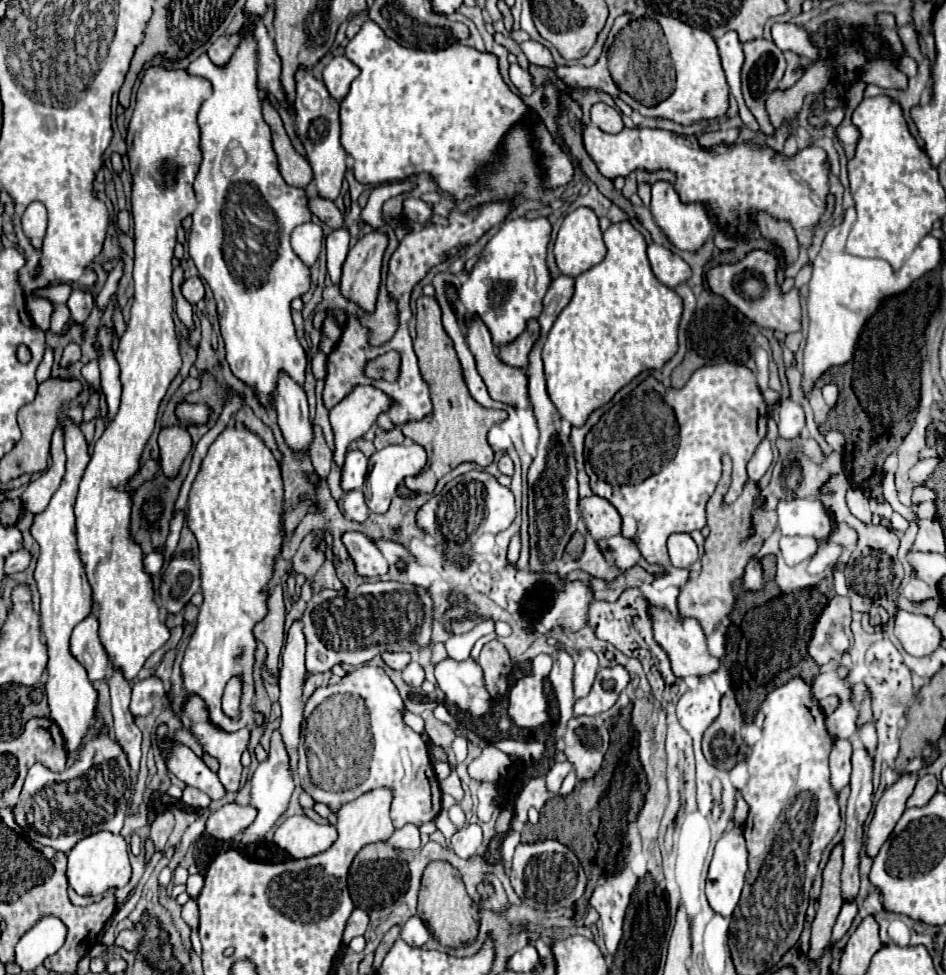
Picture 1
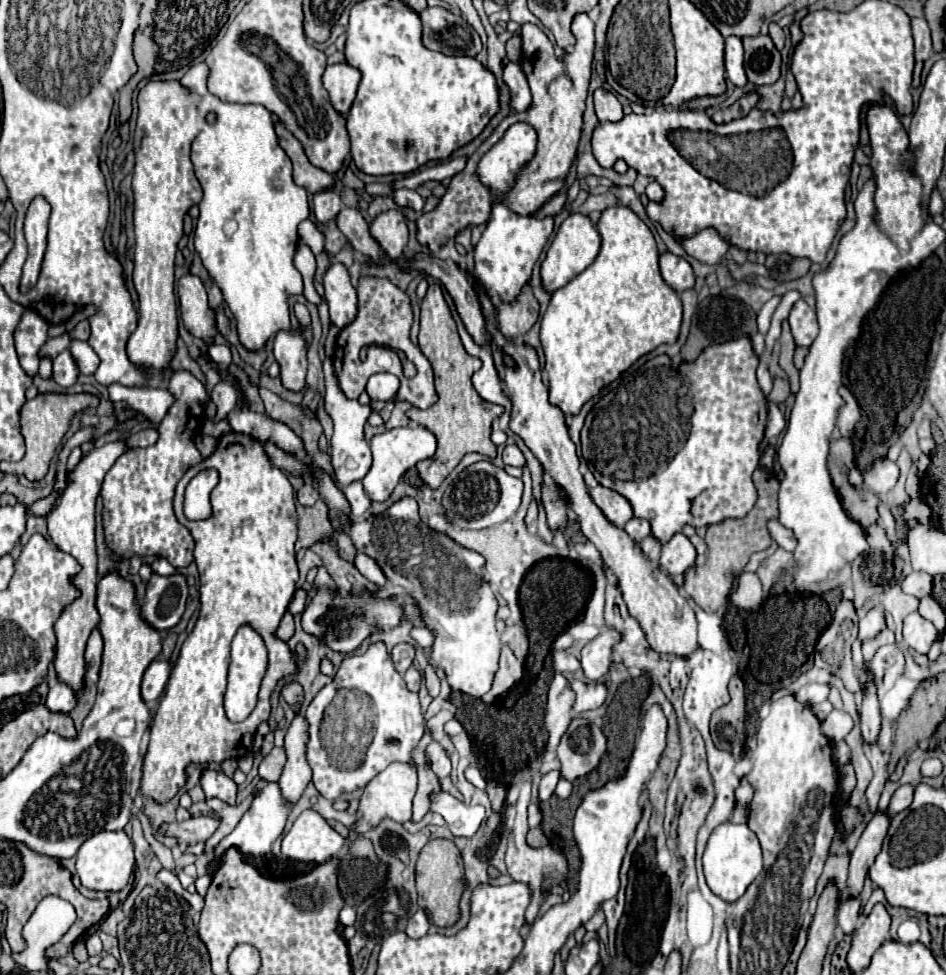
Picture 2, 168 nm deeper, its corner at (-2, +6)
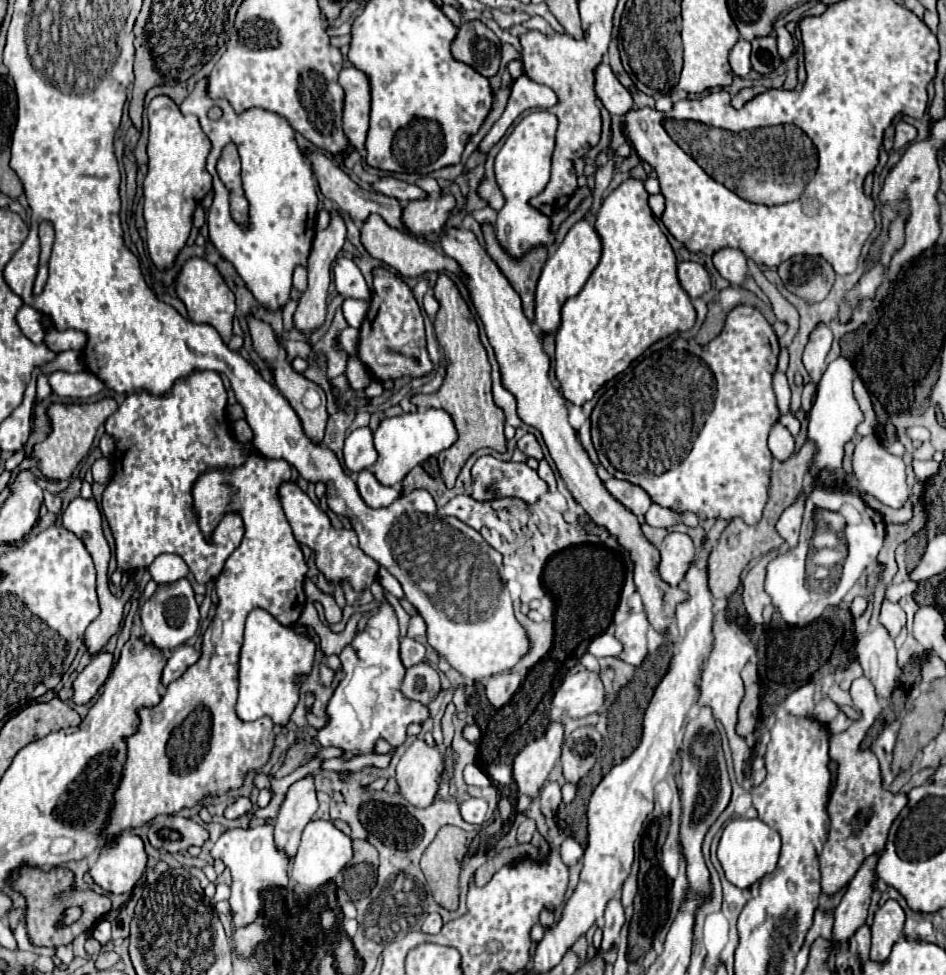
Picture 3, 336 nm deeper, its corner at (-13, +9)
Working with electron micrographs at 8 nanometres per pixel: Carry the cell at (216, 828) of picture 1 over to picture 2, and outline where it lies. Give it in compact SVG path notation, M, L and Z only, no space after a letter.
M192 816L180 824L164 824L160 828L162 834L178 838L178 842L184 844L196 844L196 842L206 842L216 828L220 826L220 820L216 816Z

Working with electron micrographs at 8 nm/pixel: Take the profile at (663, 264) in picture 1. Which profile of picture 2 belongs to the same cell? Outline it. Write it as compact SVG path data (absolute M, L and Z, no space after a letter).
M672 252L660 254L660 272L666 284L672 286L676 292L694 288L694 270L690 262Z

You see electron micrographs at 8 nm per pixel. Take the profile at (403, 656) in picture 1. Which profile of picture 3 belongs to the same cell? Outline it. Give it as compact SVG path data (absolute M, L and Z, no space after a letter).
M403 637L401 639L401 661L405 667L413 667L421 661L425 661L425 647L417 643L415 639Z

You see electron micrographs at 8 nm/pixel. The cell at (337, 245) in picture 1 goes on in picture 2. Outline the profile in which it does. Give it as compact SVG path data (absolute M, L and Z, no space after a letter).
M332 264L324 274L324 299L328 305L331 322L342 329L357 314L357 291L354 290L344 264Z

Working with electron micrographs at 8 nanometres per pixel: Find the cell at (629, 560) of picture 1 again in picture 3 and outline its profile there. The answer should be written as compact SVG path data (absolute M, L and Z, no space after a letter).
M653 503L649 507L649 511L645 513L645 523L649 523L651 527L665 528L677 525L677 523L683 523L683 525L689 525L689 527L697 527L699 519L695 513L679 513L679 511L673 511L673 509L667 509L667 507L661 507L657 503Z

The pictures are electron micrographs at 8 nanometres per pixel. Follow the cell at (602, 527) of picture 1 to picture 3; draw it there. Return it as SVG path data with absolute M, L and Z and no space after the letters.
M611 477L605 487L609 489L609 493L619 499L629 511L633 511L641 521L643 521L643 515L647 513L649 505L653 503L651 497L645 493L645 489L641 489L639 485L633 485L629 481L621 481L621 479L615 479Z

